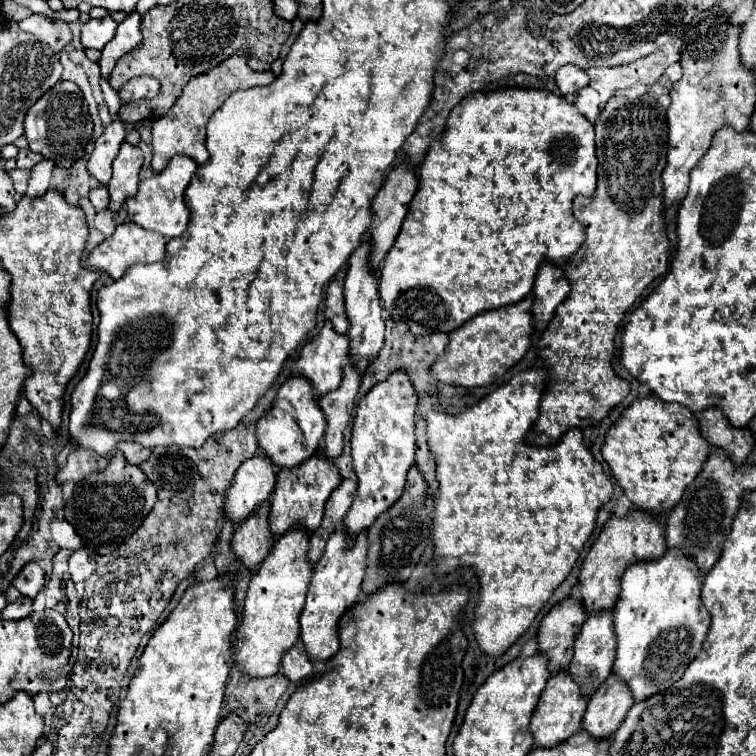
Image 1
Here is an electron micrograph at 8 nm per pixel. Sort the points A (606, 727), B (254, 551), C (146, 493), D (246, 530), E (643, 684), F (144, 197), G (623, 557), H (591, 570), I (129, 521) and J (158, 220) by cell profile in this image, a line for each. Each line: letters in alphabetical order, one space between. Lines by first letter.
A
B D
C I
E
F J
G H

